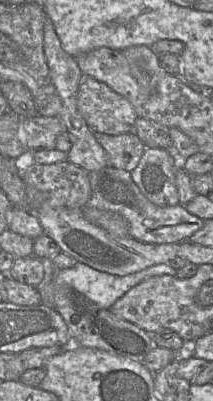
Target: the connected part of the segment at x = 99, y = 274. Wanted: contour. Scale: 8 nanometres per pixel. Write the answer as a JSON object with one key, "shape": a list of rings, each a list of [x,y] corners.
{"shape":[[[46,261],[46,273],[42,282],[36,288],[39,290],[42,302],[53,307],[54,284],[55,286],[70,286],[80,292],[100,308],[109,309],[127,291],[142,281],[159,275],[176,276],[177,270],[166,263],[150,266],[141,271],[126,275],[117,276],[107,272],[98,271],[84,263],[78,262],[71,268],[57,270],[52,261]]]}

